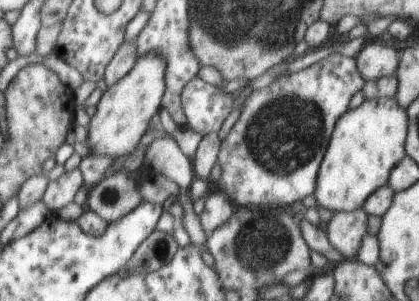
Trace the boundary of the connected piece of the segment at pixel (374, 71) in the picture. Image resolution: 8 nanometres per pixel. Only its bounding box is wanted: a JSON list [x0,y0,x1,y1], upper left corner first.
[356,40,400,81]

